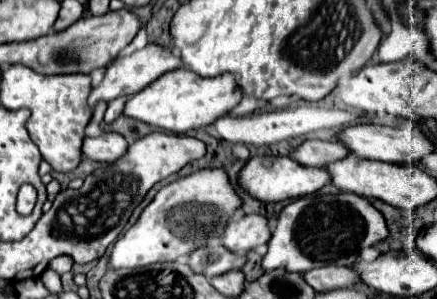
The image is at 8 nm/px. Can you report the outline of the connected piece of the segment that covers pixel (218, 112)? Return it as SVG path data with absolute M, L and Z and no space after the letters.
M181 67L161 75L143 91L129 97L125 103L123 115L131 119L139 119L151 127L159 127L163 131L179 135L179 133L189 133L193 129L211 125L217 117L227 115L241 101L241 97L243 95L241 91L237 91L237 83L233 75L201 79L199 75L193 75L191 71Z

